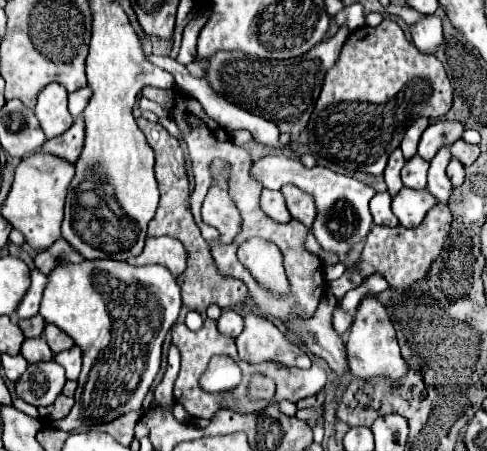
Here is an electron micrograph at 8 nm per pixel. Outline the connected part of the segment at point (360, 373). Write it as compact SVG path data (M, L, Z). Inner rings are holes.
M365 295L363 301L357 307L357 313L353 317L353 323L349 327L347 335L347 355L349 355L349 367L355 377L361 379L371 379L371 377L389 377L389 379L399 379L405 373L405 361L399 353L397 337L393 323L389 319L387 309L377 301L375 295Z

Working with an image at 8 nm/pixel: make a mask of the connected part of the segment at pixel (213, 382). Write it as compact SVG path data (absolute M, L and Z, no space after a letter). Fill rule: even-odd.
M215 355L215 357L211 357L199 383L201 383L201 389L207 393L229 391L241 383L241 369L231 357Z

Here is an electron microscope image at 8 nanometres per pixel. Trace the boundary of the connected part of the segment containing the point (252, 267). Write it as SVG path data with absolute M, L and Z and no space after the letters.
M249 239L239 245L239 261L247 265L253 279L277 297L289 293L289 281L283 269L283 257L275 243L265 239Z

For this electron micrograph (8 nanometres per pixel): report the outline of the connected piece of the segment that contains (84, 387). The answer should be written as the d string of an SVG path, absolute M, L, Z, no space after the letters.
M113 259L81 261L77 265L73 263L57 265L49 273L49 281L43 293L39 313L47 323L53 323L59 329L63 329L81 347L83 371L77 379L79 385L75 391L75 405L71 413L61 421L53 421L51 427L73 431L81 425L109 423L127 411L139 409L159 371L161 345L165 333L177 321L179 311L181 311L181 287L177 283L177 277L173 277L171 271L163 265L133 267L129 263L113 261Z

